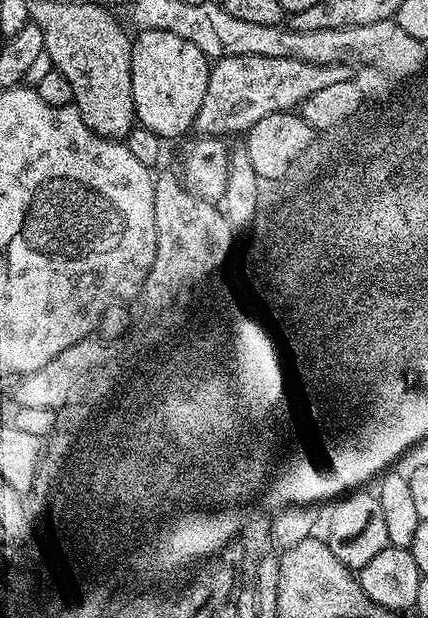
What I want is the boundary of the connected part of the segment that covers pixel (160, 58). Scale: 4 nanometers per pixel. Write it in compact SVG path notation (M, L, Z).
M137 31L132 44L131 89L136 122L151 129L151 133L160 135L162 140L177 139L188 127L192 128L197 122L199 105L203 105L203 97L207 93L211 60L208 55L195 49L191 41L183 41L183 37L175 37L175 33L166 31Z

